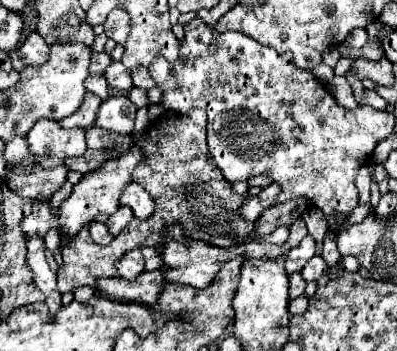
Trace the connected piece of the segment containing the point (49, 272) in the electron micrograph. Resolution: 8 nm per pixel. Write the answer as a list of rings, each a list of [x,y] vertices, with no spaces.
[[[41,236],[27,240],[27,262],[35,274],[35,284],[45,294],[45,304],[49,306],[49,314],[53,318],[61,308],[61,292],[57,290],[57,262],[45,248]]]

